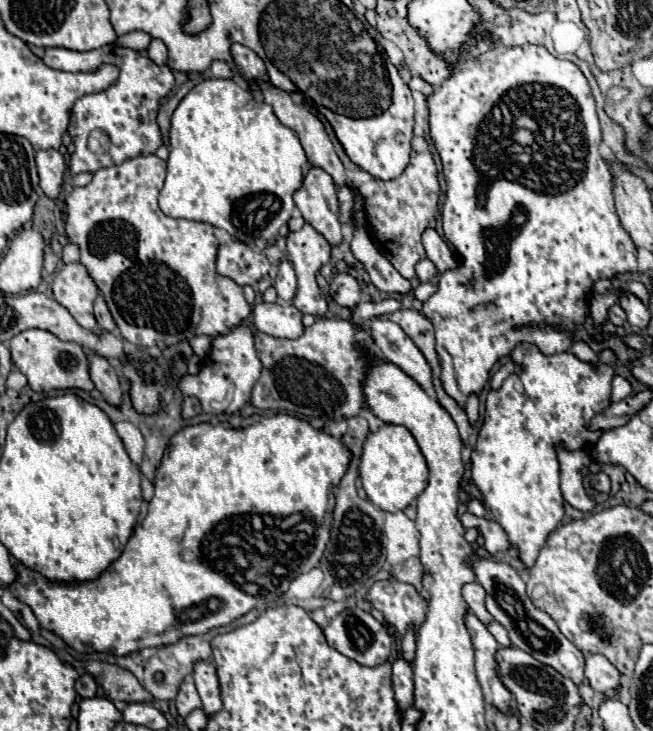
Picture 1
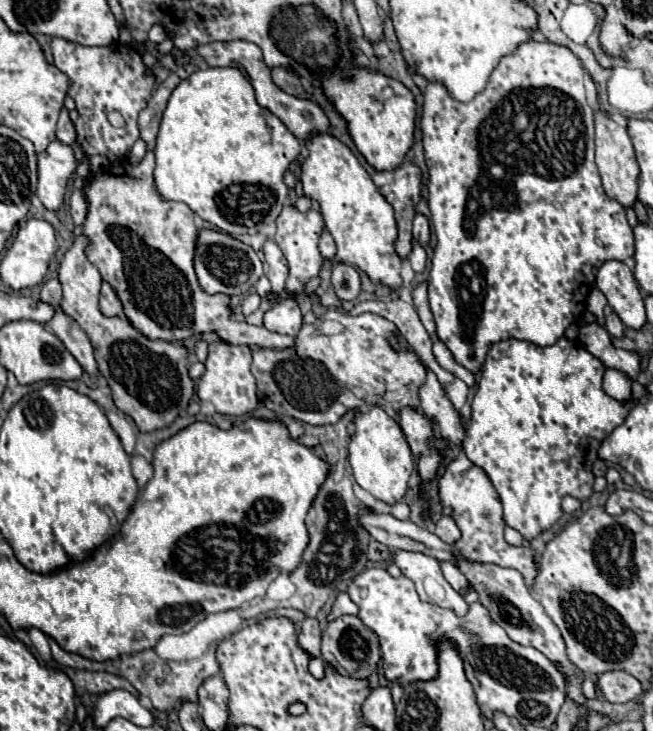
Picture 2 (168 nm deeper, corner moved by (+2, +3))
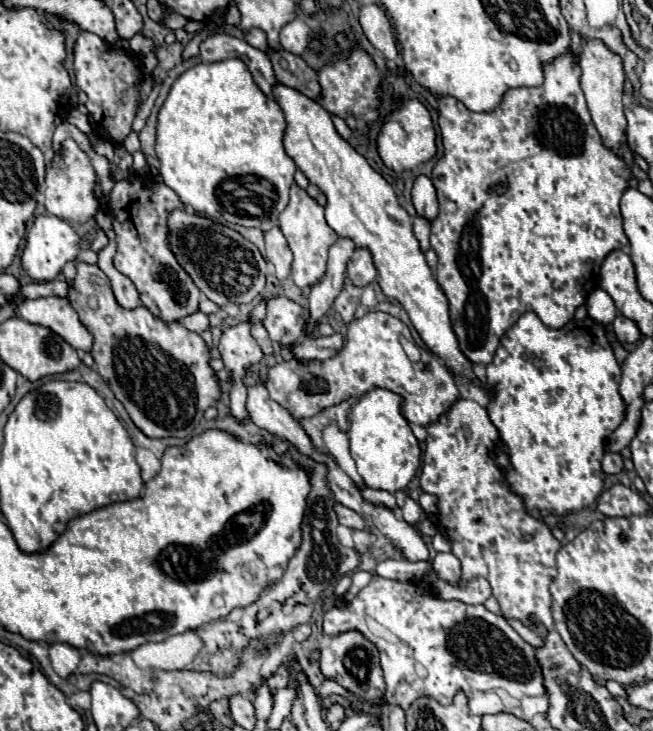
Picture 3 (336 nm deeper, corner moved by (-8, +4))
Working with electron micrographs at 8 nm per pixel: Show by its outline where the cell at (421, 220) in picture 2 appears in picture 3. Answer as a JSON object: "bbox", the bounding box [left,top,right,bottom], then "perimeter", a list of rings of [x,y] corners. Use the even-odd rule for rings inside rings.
{"bbox":[412,177,438,221],"perimeter":[[[418,177],[412,189],[412,201],[416,207],[416,213],[428,221],[434,221],[438,215],[438,201],[436,201],[436,189],[428,177]]]}

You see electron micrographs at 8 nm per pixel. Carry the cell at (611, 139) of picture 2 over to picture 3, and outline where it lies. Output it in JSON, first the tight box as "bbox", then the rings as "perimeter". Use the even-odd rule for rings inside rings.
{"bbox":[580,41,628,155],"perimeter":[[[586,41],[586,47],[580,57],[582,67],[582,89],[586,95],[586,103],[592,115],[592,121],[602,137],[602,143],[620,155],[620,145],[624,143],[624,129],[628,123],[624,121],[624,69],[618,55],[606,49],[602,41]]]}

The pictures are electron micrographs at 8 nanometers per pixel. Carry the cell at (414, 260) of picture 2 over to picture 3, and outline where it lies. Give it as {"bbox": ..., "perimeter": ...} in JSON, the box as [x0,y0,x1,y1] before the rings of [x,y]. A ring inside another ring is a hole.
{"bbox":[414,217,430,251],"perimeter":[[[416,217],[416,221],[414,221],[414,235],[416,235],[418,243],[420,243],[420,249],[428,251],[430,249],[430,225],[428,225],[426,219]]]}

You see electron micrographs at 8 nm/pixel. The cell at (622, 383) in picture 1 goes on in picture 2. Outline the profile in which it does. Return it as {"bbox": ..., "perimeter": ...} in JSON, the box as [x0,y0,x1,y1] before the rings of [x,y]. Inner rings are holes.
{"bbox":[604,370,630,400],"perimeter":[[[606,370],[604,374],[604,390],[608,396],[616,398],[616,400],[628,400],[630,398],[630,378],[626,378],[624,374],[618,374],[618,370]]]}

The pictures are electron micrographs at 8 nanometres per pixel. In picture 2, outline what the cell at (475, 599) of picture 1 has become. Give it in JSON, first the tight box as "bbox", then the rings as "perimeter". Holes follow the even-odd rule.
{"bbox":[440,562,468,590],"perimeter":[[[440,562],[440,568],[442,568],[442,574],[444,578],[448,580],[448,584],[454,588],[454,590],[460,590],[468,584],[466,576],[452,564],[452,562]]]}

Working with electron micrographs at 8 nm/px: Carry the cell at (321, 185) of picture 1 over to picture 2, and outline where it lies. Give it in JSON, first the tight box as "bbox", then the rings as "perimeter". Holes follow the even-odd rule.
{"bbox":[320,230,336,260],"perimeter":[[[324,230],[324,234],[322,234],[322,238],[320,238],[320,254],[322,254],[322,258],[326,258],[326,260],[334,258],[334,254],[336,254],[334,238],[330,238],[330,234],[326,234],[326,230]]]}

